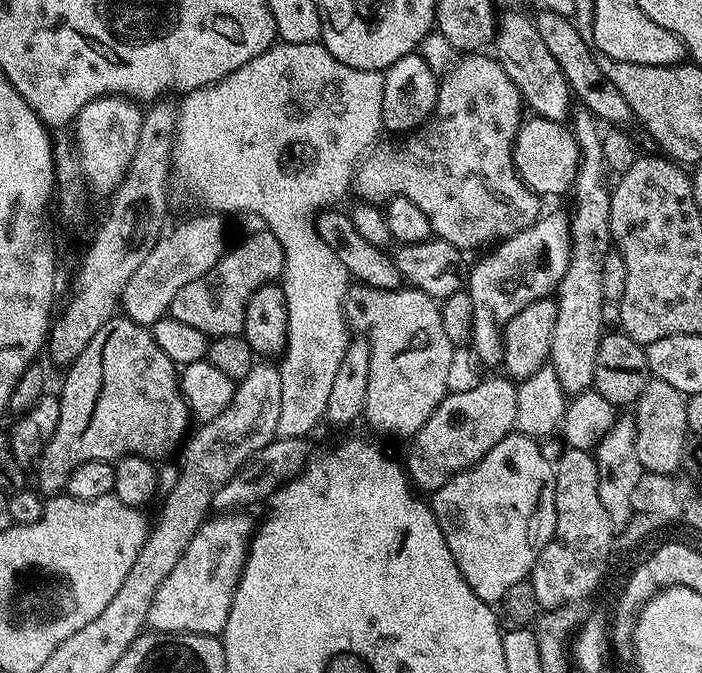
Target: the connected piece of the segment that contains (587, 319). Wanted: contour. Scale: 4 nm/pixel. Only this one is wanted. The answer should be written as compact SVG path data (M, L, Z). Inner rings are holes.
M587 110L578 112L570 120L572 134L578 142L580 165L570 193L572 212L570 211L569 219L569 238L571 240L569 265L566 266L566 272L554 293L556 321L550 346L550 365L565 394L587 392L593 387L592 379L598 354L598 342L606 328L604 325L606 301L602 294L602 266L606 263L609 252L614 248L610 234L612 193L610 180L604 177L606 167L603 158L602 128L591 112Z

